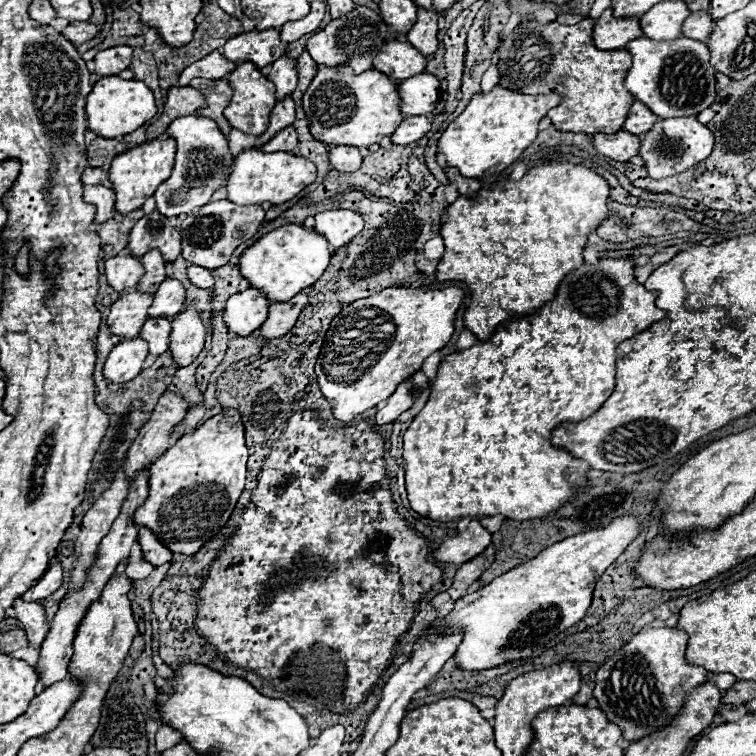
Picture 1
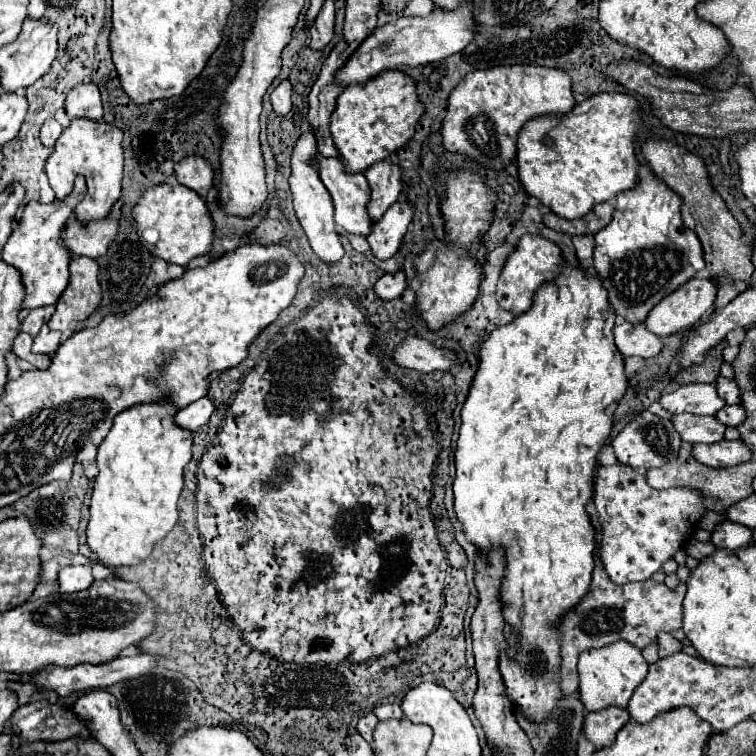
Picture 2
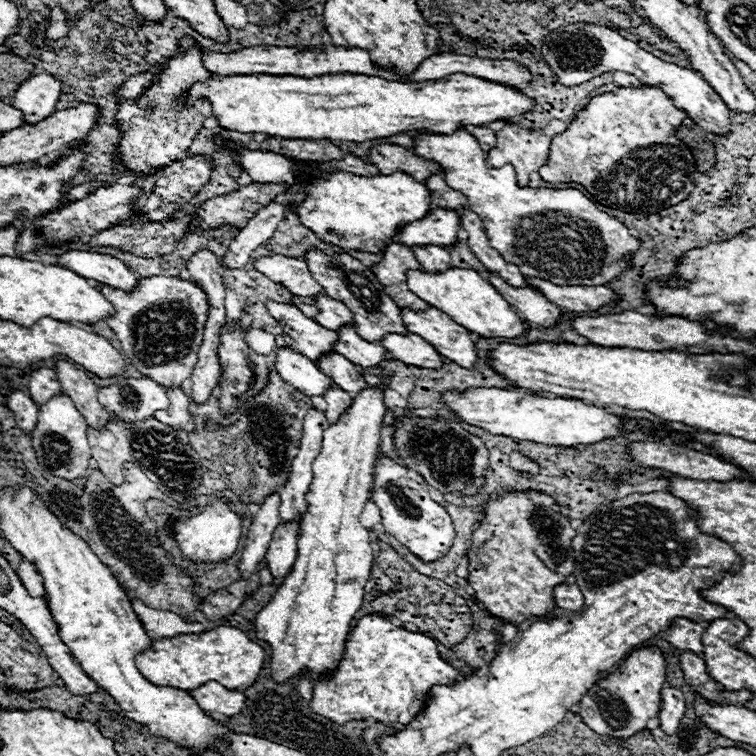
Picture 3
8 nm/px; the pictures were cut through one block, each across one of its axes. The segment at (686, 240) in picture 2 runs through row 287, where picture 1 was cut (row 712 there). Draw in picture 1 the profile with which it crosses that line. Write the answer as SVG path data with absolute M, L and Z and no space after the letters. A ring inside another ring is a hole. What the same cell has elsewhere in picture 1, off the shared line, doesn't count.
M650 628L638 632L620 654L608 658L596 672L594 698L610 722L622 728L628 742L642 740L666 728L682 710L690 690L706 682L708 670L686 662L688 636L678 628Z

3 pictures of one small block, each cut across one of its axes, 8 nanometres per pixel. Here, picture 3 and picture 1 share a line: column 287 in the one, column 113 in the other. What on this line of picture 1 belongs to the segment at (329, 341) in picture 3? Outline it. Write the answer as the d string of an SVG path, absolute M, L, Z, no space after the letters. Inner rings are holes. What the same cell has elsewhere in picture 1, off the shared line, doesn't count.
M132 290L118 298L110 306L108 314L108 326L110 332L120 336L122 340L126 336L138 336L144 322L148 320L148 308L154 302L154 294L144 294L138 290Z

